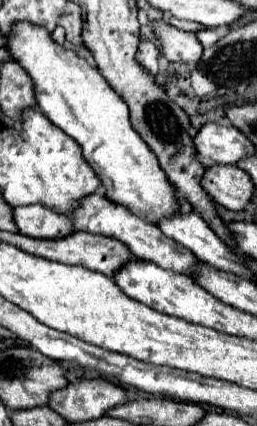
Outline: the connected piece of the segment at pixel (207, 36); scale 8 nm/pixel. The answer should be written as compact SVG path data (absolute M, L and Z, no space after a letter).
M201 29L201 31L197 31L197 39L203 47L211 47L213 43L217 43L221 39L221 35L217 29Z

